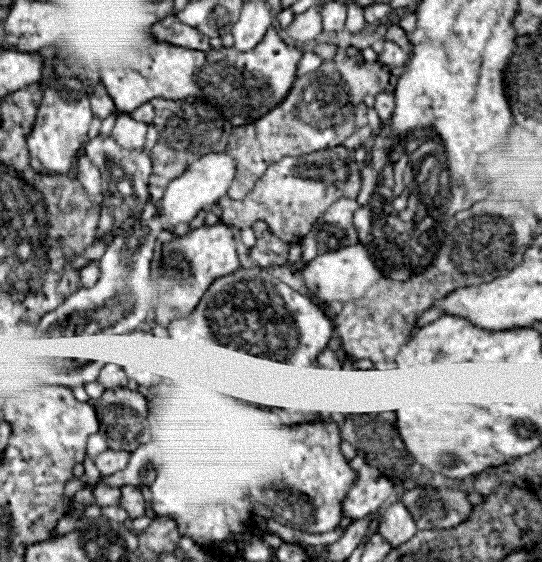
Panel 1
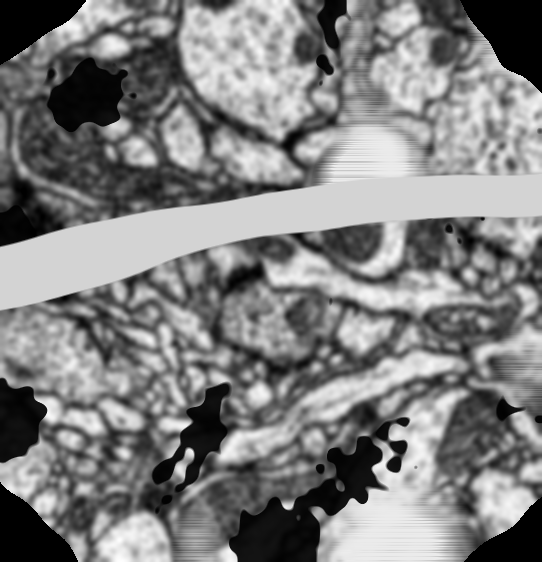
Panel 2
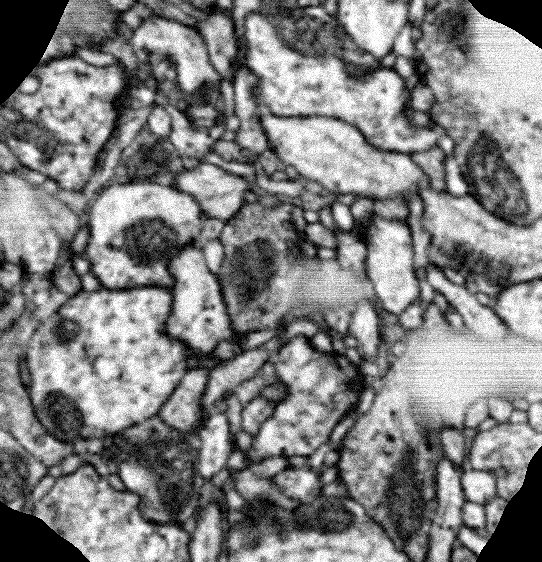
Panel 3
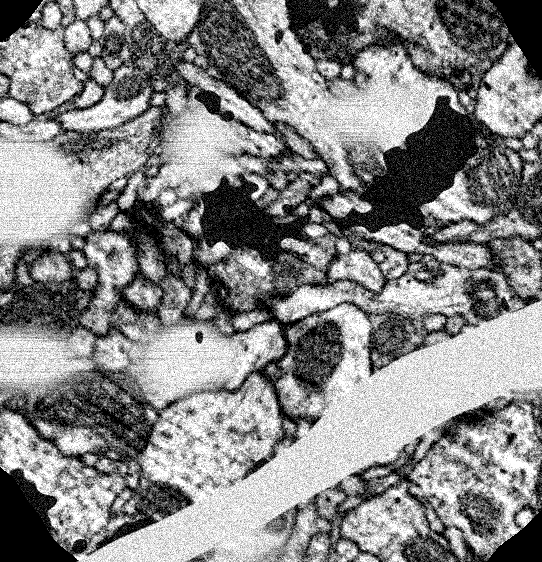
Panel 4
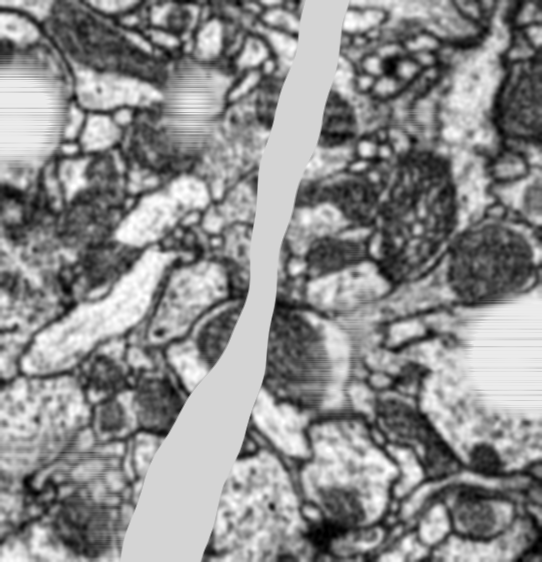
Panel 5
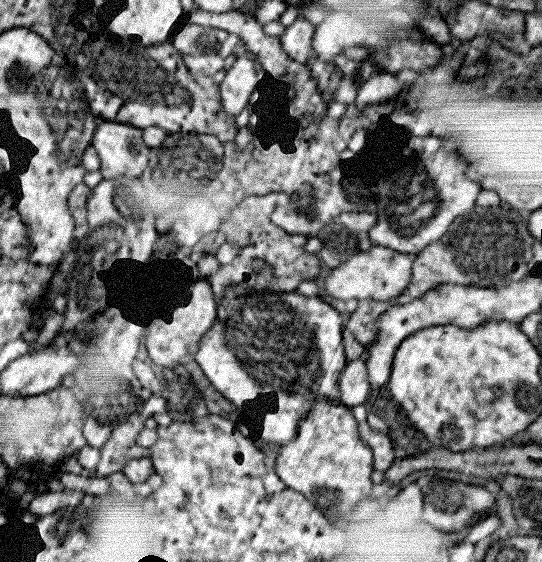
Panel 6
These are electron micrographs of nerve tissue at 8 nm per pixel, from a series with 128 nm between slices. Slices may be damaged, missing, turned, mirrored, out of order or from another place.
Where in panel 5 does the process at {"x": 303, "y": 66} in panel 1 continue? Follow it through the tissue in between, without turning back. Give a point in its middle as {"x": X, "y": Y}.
{"x": 253, "y": 79}

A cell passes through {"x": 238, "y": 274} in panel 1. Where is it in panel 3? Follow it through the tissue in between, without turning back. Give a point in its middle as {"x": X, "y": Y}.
{"x": 135, "y": 229}

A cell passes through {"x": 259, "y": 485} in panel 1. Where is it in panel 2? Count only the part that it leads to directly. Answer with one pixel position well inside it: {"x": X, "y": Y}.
{"x": 414, "y": 72}

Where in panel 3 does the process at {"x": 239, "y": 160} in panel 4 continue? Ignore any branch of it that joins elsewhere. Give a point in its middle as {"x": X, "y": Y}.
{"x": 351, "y": 253}

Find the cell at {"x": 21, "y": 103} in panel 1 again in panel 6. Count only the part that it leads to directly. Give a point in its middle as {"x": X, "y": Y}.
{"x": 10, "y": 302}

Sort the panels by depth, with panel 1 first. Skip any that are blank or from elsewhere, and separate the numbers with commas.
1, 5, 6, 2, 4, 3

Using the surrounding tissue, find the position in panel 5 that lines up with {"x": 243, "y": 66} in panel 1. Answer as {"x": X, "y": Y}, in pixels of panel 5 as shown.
{"x": 204, "y": 66}

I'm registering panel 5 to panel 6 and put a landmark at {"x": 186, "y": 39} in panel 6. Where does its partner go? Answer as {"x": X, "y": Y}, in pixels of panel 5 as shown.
{"x": 158, "y": 16}

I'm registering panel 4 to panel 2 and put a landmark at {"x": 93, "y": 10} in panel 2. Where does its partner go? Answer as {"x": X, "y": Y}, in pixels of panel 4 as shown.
{"x": 43, "y": 475}

